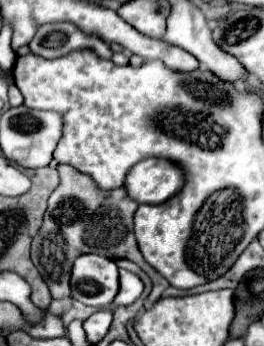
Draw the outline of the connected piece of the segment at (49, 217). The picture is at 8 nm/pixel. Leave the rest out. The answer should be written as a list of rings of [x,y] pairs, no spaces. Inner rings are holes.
[[[60,164],[58,172],[60,172],[60,186],[52,192],[48,200],[48,210],[44,214],[42,228],[32,240],[32,262],[38,268],[40,276],[46,280],[52,292],[52,298],[62,300],[70,296],[70,268],[76,256],[96,252],[108,258],[116,256],[116,260],[128,258],[134,264],[138,264],[152,280],[152,292],[148,300],[156,302],[170,284],[152,266],[146,264],[146,260],[142,258],[138,250],[134,230],[132,230],[132,216],[138,204],[126,198],[124,188],[116,188],[110,192],[96,188],[90,176],[74,170],[72,166]],[[114,234],[116,234],[116,242],[112,238]]]

